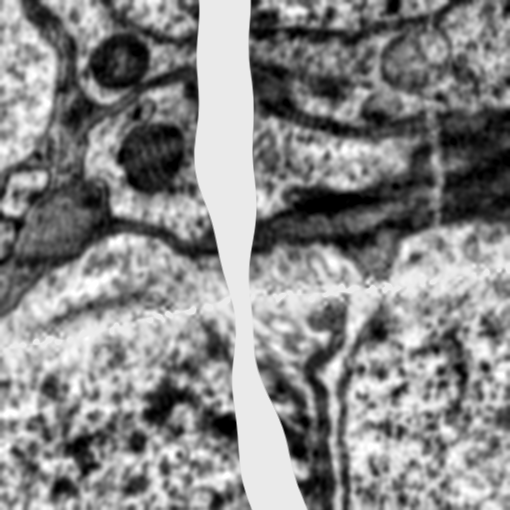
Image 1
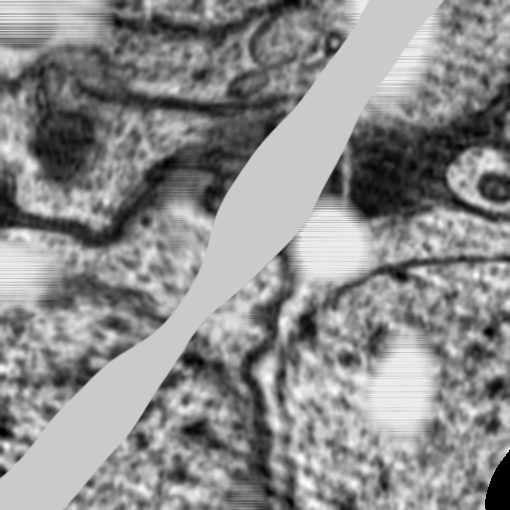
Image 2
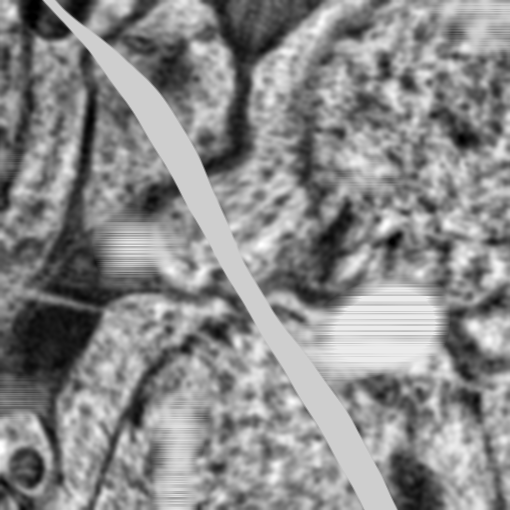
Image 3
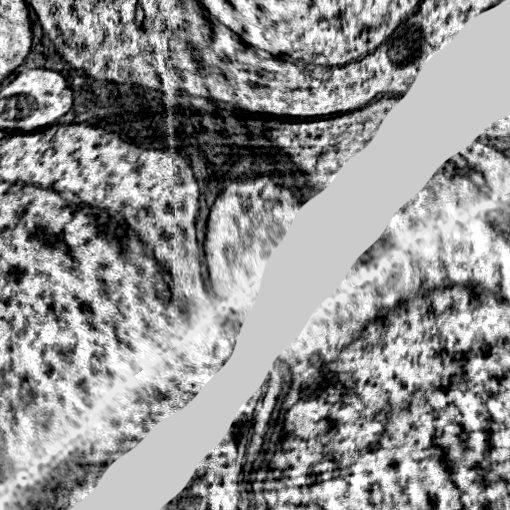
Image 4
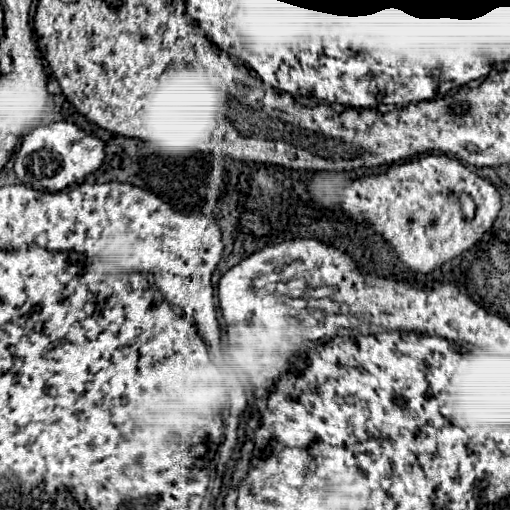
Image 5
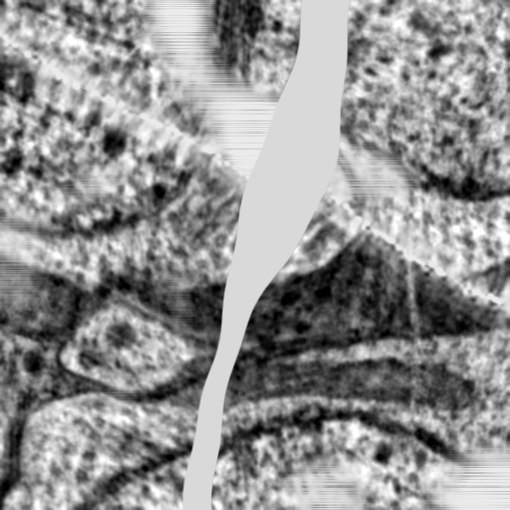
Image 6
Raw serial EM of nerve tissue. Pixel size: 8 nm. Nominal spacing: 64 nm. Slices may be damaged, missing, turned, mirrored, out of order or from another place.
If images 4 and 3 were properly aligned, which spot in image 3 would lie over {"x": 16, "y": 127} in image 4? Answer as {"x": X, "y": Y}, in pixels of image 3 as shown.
{"x": 47, "y": 468}

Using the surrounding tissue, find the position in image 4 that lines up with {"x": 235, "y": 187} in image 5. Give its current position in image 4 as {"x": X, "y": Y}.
{"x": 189, "y": 119}

